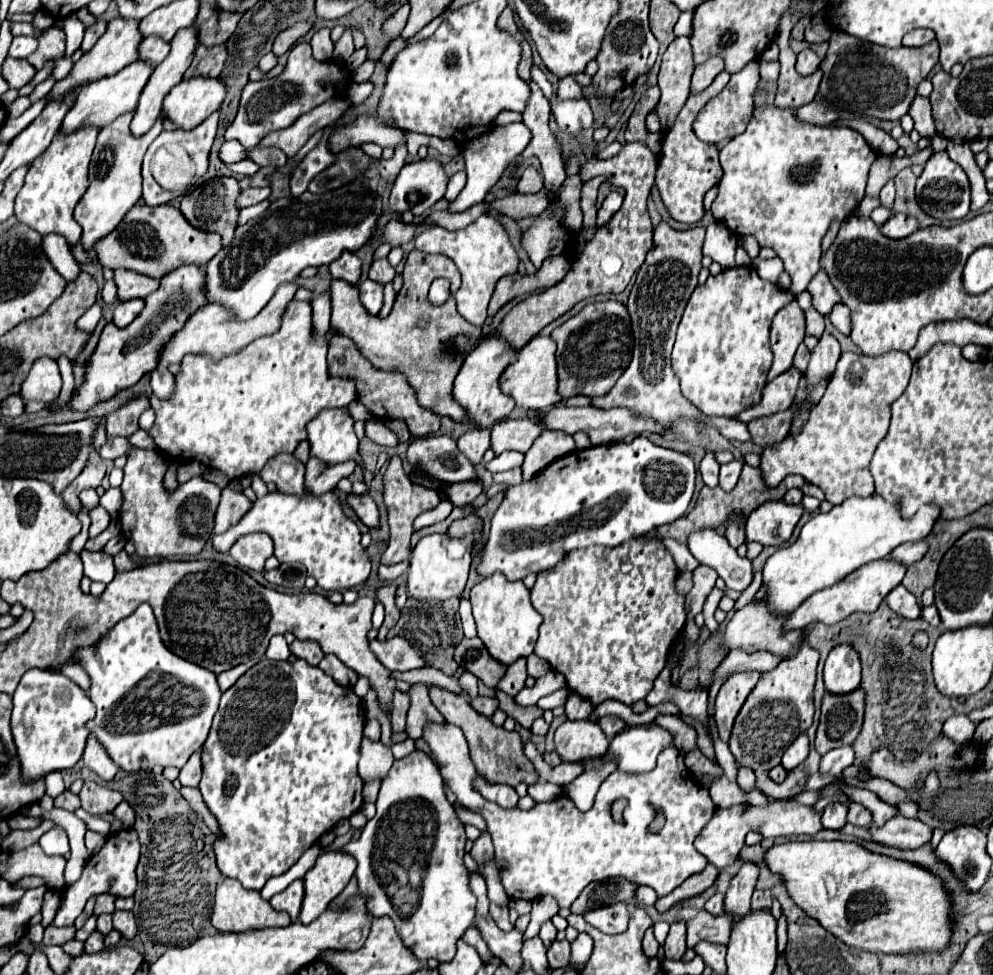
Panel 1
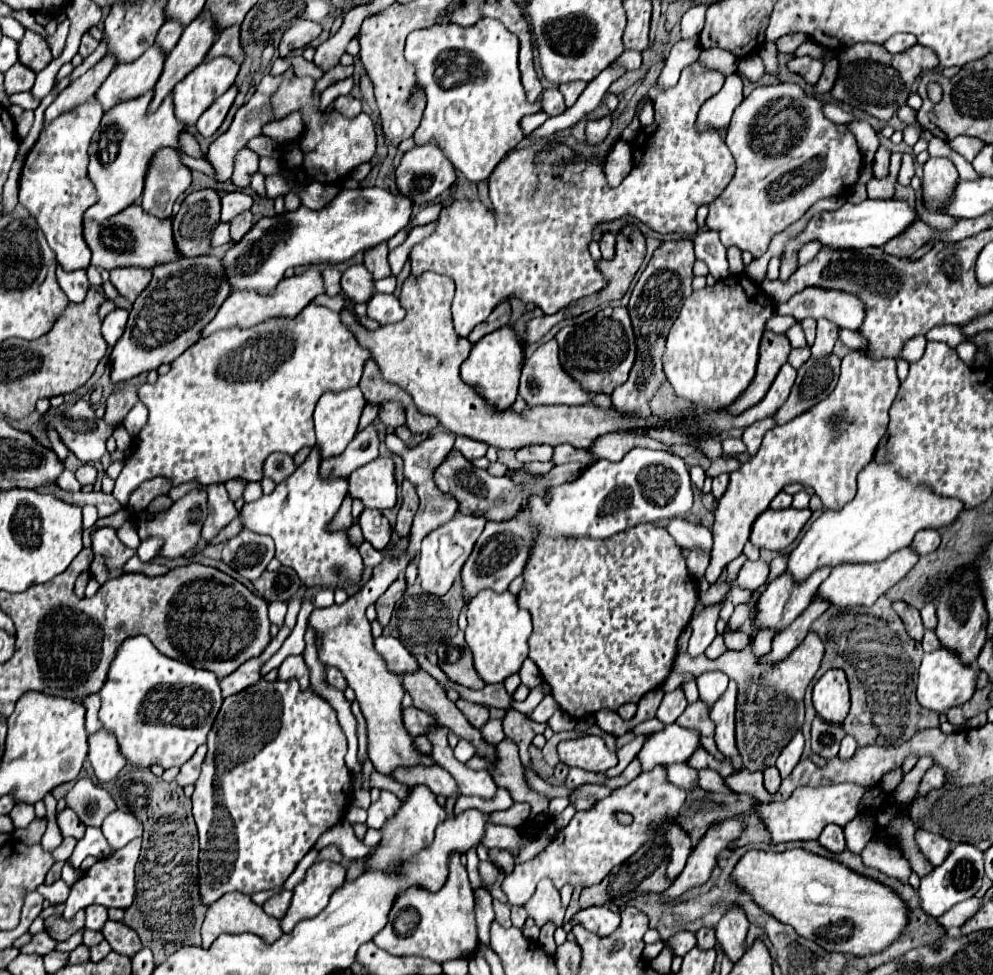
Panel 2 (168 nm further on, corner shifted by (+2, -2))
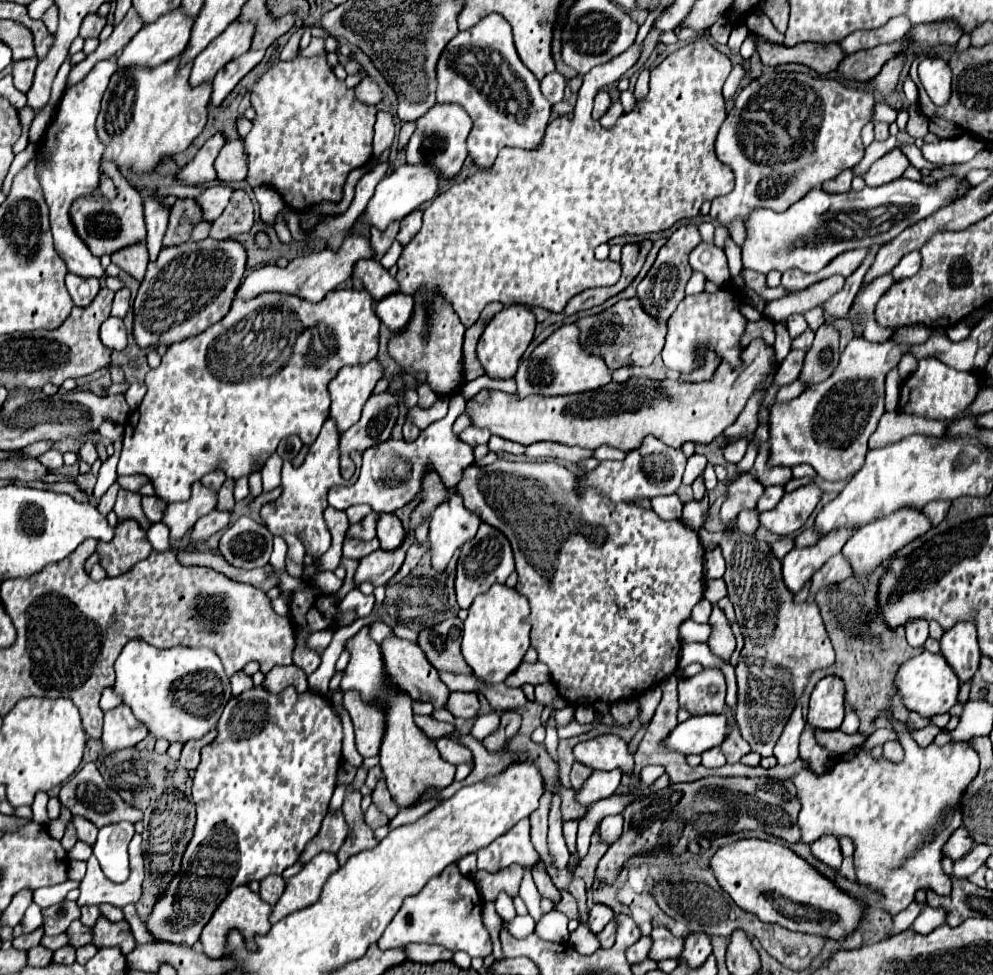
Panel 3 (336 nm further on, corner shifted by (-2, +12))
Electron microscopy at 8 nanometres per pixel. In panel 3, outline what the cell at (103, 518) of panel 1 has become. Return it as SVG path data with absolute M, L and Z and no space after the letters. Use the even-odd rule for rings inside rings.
M124 521L116 525L116 535L110 543L98 543L98 553L108 577L118 577L146 559L152 553L152 545L136 521Z

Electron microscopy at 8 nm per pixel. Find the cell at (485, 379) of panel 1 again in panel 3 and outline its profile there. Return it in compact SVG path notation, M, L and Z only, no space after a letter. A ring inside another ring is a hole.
M518 303L518 305L510 305L504 307L484 329L480 341L478 341L478 359L482 363L482 367L486 369L486 375L496 377L496 379L512 379L516 369L518 369L518 361L524 355L524 351L528 349L532 337L534 337L534 329L536 329L536 317L532 313L530 307Z

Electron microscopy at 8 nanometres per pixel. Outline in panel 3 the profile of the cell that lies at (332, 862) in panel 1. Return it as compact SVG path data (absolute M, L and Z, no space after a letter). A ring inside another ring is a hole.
M318 853L308 865L302 867L300 873L296 873L294 877L290 877L286 881L286 889L284 889L282 897L272 907L270 923L276 923L282 917L286 917L288 913L304 909L304 907L312 905L314 901L318 901L326 879L338 867L340 865L336 861L336 855L332 855L332 853Z

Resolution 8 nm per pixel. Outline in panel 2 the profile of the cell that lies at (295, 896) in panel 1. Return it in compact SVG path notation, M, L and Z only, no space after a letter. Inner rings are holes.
M286 889L280 891L278 895L274 895L264 903L264 911L276 919L282 919L282 915L286 915L286 907L290 907L290 895L292 891L286 891Z

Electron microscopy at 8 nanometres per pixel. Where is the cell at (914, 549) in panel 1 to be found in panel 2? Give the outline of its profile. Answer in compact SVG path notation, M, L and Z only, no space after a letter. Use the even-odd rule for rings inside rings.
M926 529L926 531L918 531L918 535L914 537L914 541L912 541L910 547L922 557L922 555L932 553L938 545L940 545L940 535L938 535L938 531Z

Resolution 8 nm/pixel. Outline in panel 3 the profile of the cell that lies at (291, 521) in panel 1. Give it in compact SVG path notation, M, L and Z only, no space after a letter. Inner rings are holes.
M328 419L318 435L318 439L310 445L306 461L300 467L293 467L290 461L283 462L281 486L284 487L284 491L282 491L282 497L264 505L260 511L260 517L272 535L286 535L286 533L296 535L304 543L306 551L314 557L324 555L330 547L330 531L328 531L324 517L322 517L324 509L328 507L328 501L326 501L328 489L334 485L350 486L354 484L358 479L362 465L361 454L358 452L350 453L355 465L355 472L349 480L342 479L338 443L340 443L340 433L336 429L336 423L334 423L334 419Z

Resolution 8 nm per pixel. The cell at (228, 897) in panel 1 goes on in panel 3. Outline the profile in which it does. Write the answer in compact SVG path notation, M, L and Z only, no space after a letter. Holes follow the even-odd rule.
M246 885L232 889L232 891L228 893L228 897L220 903L220 907L216 909L216 913L212 915L210 923L208 923L208 925L204 927L204 931L202 931L202 937L200 937L202 951L204 951L210 959L222 959L222 957L226 957L226 953L228 953L228 951L226 951L226 937L228 937L228 933L230 933L232 929L240 931L246 941L254 941L256 935L266 935L266 933L270 931L270 927L272 927L270 921L268 921L270 913L272 913L272 907L270 907L266 901L262 901L258 893L250 891Z

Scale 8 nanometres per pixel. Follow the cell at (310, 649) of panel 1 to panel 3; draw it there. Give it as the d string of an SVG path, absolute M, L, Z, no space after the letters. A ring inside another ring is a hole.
M288 665L288 667L274 667L272 671L266 673L262 687L270 693L282 693L282 689L294 685L298 693L308 691L308 677L302 673L302 669Z

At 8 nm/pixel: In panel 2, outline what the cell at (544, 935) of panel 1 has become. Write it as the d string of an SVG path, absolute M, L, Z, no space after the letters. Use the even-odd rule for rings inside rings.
M542 879L538 883L536 893L524 905L524 909L540 929L546 923L554 923L556 927L560 927L564 921L564 907L560 905L560 893L556 891L556 887L552 887L550 879Z

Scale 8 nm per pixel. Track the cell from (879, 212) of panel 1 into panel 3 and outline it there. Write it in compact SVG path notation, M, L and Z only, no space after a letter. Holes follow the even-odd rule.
M954 175L938 181L938 185L916 183L902 177L880 187L864 187L858 193L846 191L836 195L824 189L810 189L806 197L782 213L754 209L744 223L746 241L742 243L742 265L762 275L768 275L772 269L780 273L788 269L818 273L844 251L892 241L906 227L948 205L960 185L966 183L958 181Z

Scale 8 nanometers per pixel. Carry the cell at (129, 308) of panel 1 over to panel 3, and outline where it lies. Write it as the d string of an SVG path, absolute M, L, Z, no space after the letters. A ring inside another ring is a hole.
M108 317L102 323L102 327L100 327L100 341L110 351L122 351L122 349L126 349L126 327L124 327L122 319Z

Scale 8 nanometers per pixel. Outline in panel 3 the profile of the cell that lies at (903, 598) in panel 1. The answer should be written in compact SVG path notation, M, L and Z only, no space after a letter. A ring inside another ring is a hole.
M910 621L906 625L906 639L910 647L922 647L928 639L928 623L926 621Z

